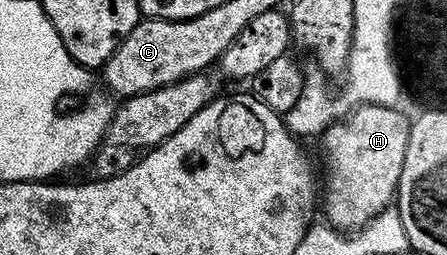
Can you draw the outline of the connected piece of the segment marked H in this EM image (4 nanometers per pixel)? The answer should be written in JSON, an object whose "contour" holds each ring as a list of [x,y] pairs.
{"contour":[[[362,107],[349,123],[340,123],[323,132],[324,163],[328,166],[328,215],[336,229],[364,229],[375,215],[393,206],[397,176],[404,157],[403,110],[391,107]]]}

